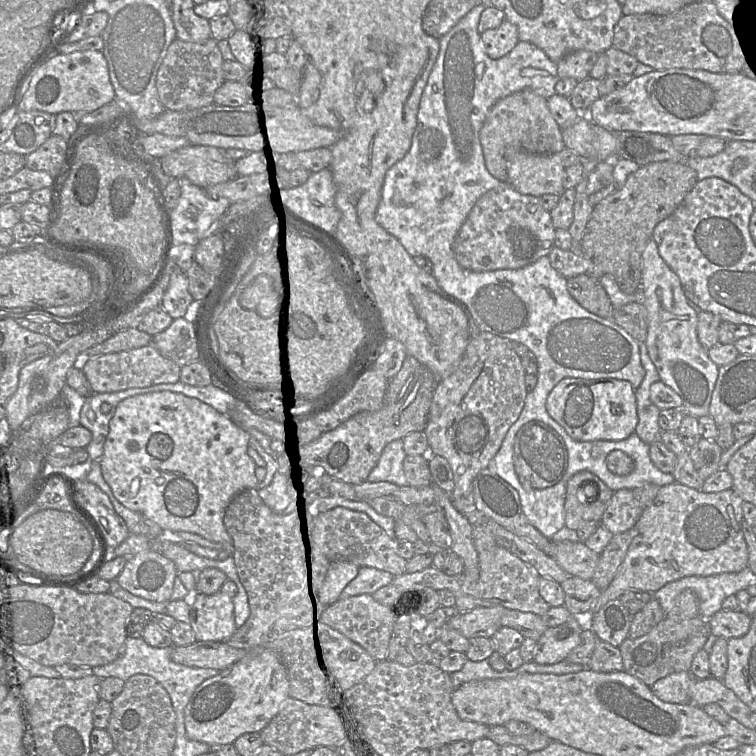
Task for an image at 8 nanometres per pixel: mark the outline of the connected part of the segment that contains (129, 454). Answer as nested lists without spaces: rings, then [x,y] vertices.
[[[169,390],[138,394],[122,400],[116,407],[109,427],[109,433],[104,444],[104,453],[99,462],[103,477],[112,489],[116,499],[128,509],[142,513],[163,531],[186,531],[198,534],[211,542],[219,543],[232,556],[233,540],[224,526],[224,515],[226,508],[237,494],[249,489],[258,490],[257,466],[250,455],[248,455],[249,447],[255,449],[255,446],[259,445],[258,441],[212,406],[196,398]]]

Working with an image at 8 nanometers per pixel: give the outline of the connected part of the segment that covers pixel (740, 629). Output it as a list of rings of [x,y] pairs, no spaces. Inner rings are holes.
[[[719,610],[709,620],[710,632],[718,638],[730,639],[746,635],[752,618],[740,611]]]

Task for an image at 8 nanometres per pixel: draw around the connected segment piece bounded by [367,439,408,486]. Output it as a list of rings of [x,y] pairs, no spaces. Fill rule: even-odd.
[[[396,439],[388,443],[376,466],[371,470],[367,481],[387,481],[398,486],[407,486],[407,480],[403,470],[403,460],[406,453],[403,449],[403,440]]]

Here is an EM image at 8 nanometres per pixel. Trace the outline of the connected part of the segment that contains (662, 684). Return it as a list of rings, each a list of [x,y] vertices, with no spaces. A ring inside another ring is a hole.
[[[689,671],[675,672],[659,679],[649,688],[652,694],[663,702],[689,704],[691,686],[697,680]]]

